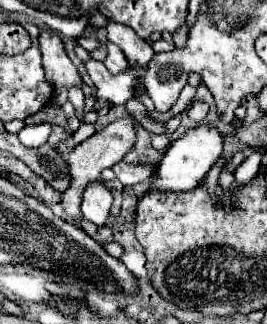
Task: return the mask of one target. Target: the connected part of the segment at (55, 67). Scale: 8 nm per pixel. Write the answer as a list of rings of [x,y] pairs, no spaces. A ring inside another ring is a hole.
[[[45,29],[39,35],[39,43],[41,43],[41,53],[43,53],[43,69],[45,69],[45,77],[49,85],[55,89],[59,87],[83,89],[81,75],[77,73],[75,65],[67,57],[61,37],[55,31]]]

